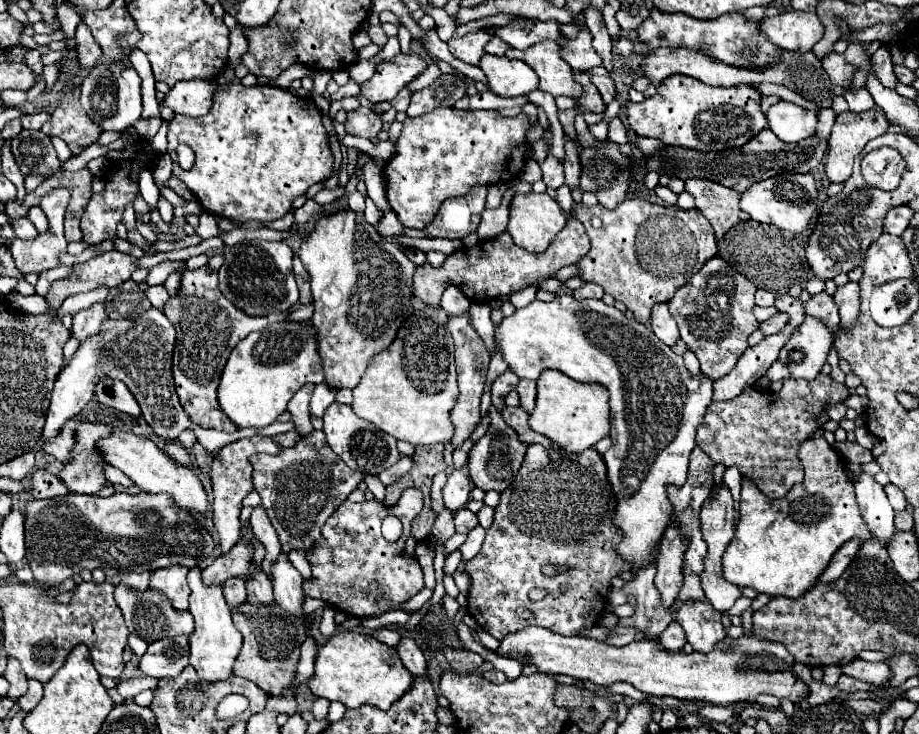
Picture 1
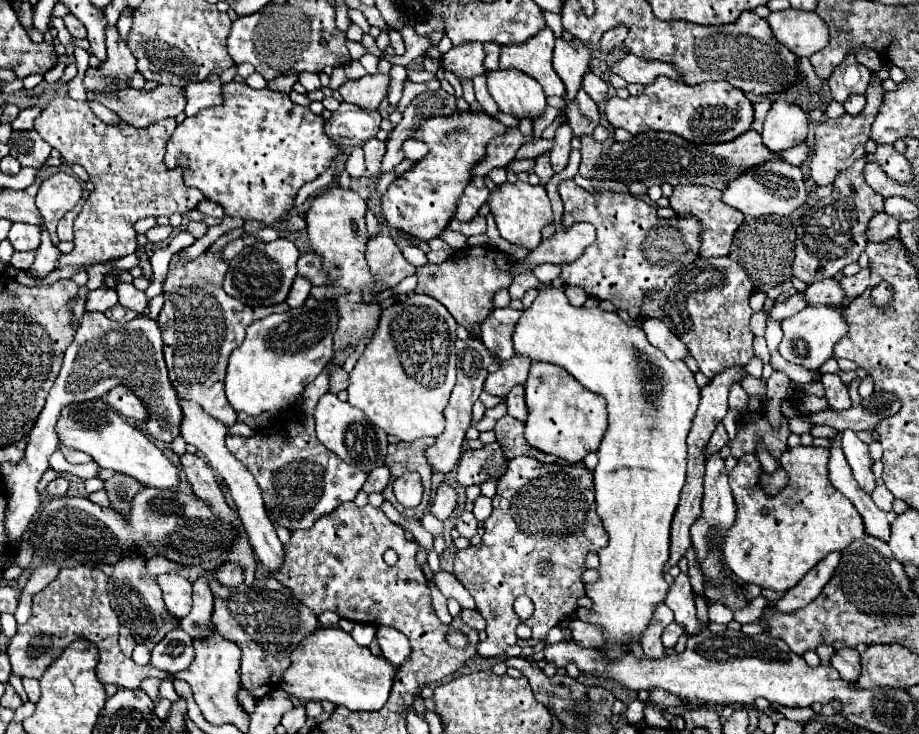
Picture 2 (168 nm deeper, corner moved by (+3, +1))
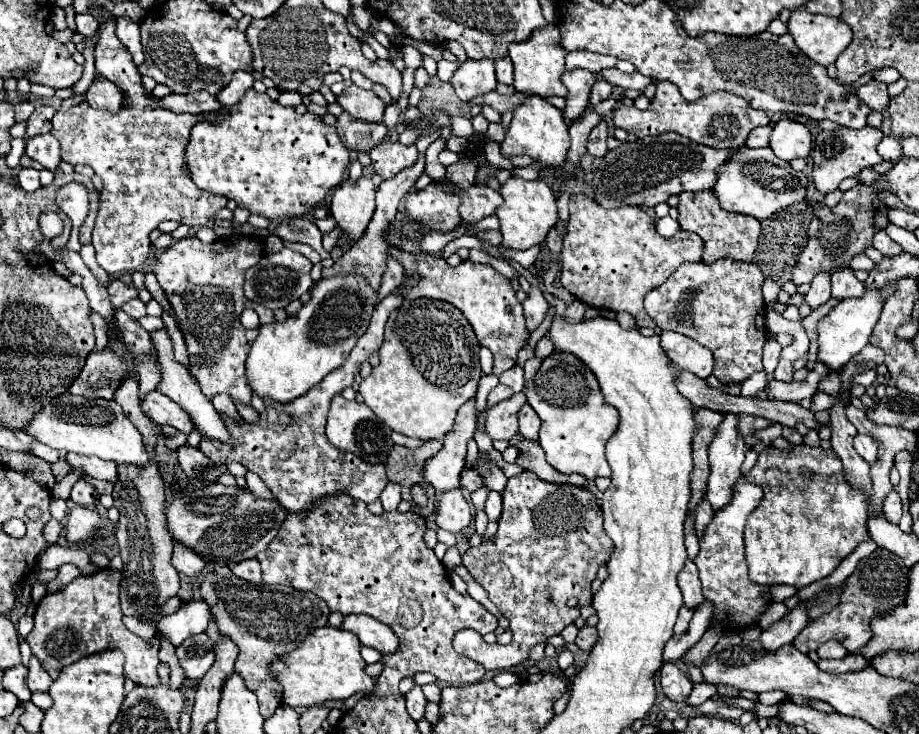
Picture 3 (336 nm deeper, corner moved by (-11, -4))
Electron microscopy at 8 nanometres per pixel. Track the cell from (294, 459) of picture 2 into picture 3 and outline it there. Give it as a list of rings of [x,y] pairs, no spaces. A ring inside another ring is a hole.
[[[408,274],[402,284],[396,288],[396,292],[388,294],[374,310],[368,330],[360,336],[354,350],[348,356],[348,362],[340,366],[340,370],[328,374],[320,386],[314,386],[304,398],[296,398],[296,402],[290,402],[288,406],[276,406],[274,402],[266,402],[266,412],[260,414],[260,420],[256,424],[236,424],[230,418],[226,420],[226,426],[232,434],[232,446],[222,442],[212,442],[208,438],[202,438],[202,452],[214,462],[224,460],[236,460],[242,466],[246,466],[250,472],[258,474],[262,482],[272,490],[272,494],[278,498],[282,508],[290,514],[310,514],[312,508],[320,502],[324,496],[332,496],[336,492],[346,492],[354,500],[362,500],[366,504],[378,500],[380,492],[386,488],[388,478],[382,464],[368,464],[356,458],[352,452],[338,450],[332,446],[326,438],[326,414],[330,408],[330,400],[342,392],[344,388],[352,386],[354,376],[360,372],[360,368],[368,362],[370,354],[376,352],[384,338],[384,324],[392,310],[396,310],[404,296],[402,290],[418,284],[422,278],[420,274]]]

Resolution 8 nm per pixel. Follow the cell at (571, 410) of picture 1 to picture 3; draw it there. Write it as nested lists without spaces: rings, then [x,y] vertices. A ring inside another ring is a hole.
[[[570,354],[548,356],[534,376],[534,386],[528,386],[526,398],[542,420],[538,442],[546,452],[548,464],[564,474],[610,476],[604,446],[618,428],[618,410],[604,400],[594,374],[578,358]]]

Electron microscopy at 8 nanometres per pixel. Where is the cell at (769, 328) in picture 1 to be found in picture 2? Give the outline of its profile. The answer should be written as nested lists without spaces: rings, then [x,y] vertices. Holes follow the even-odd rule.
[[[794,293],[794,295],[788,297],[786,301],[776,303],[776,305],[772,307],[772,313],[770,313],[770,315],[772,315],[776,321],[782,321],[782,319],[786,319],[786,317],[790,317],[790,315],[802,311],[804,307],[808,307],[808,303],[806,303],[806,299],[804,299],[804,293]]]

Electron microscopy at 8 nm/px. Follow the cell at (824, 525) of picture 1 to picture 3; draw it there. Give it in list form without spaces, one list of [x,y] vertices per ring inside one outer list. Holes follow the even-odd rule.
[[[800,444],[784,452],[768,446],[760,452],[756,466],[744,478],[752,484],[758,484],[764,490],[764,498],[760,500],[756,510],[748,516],[744,530],[748,576],[756,584],[762,586],[788,584],[794,588],[804,588],[832,574],[836,566],[858,548],[860,542],[870,540],[866,528],[868,520],[866,498],[864,494],[860,494],[860,490],[850,488],[846,484],[842,462],[834,450],[810,448],[806,444]]]

